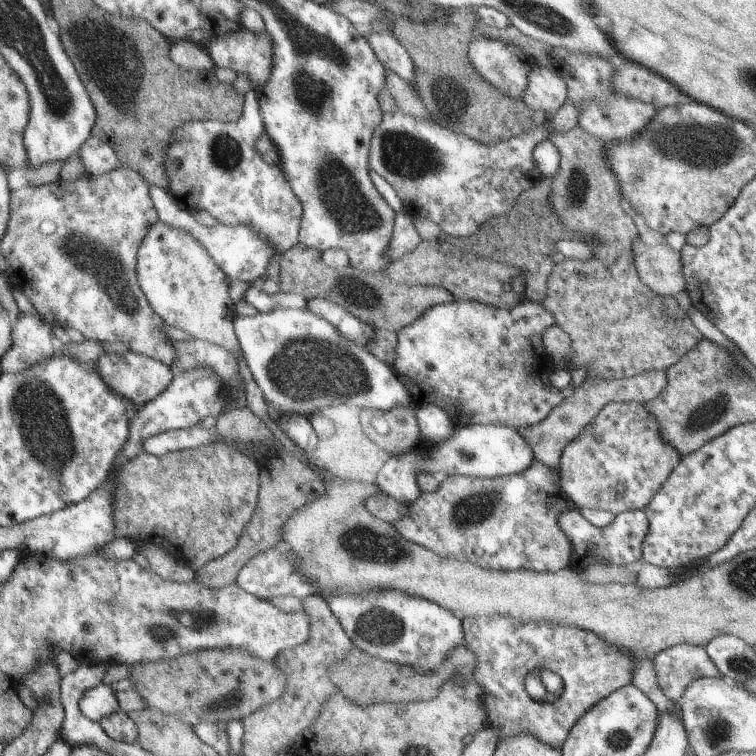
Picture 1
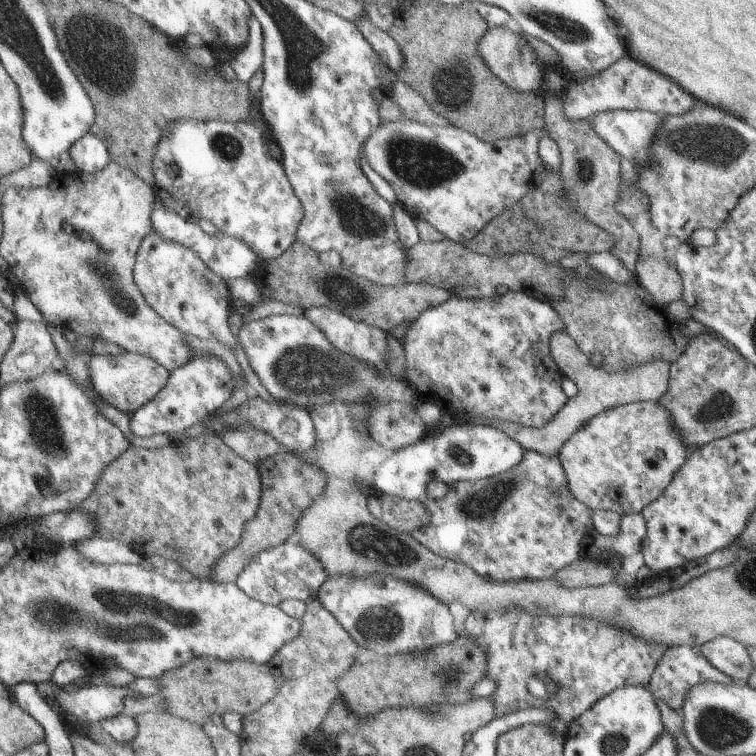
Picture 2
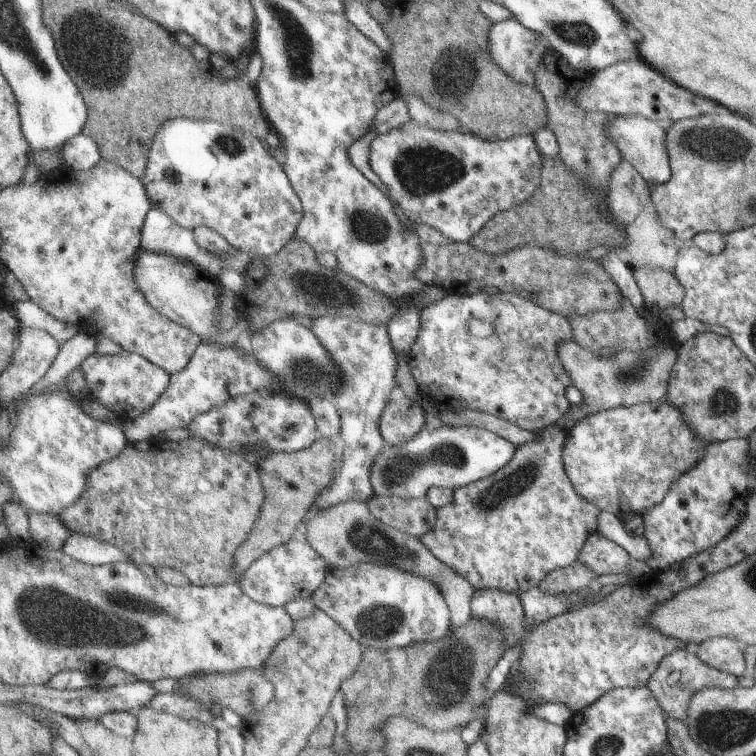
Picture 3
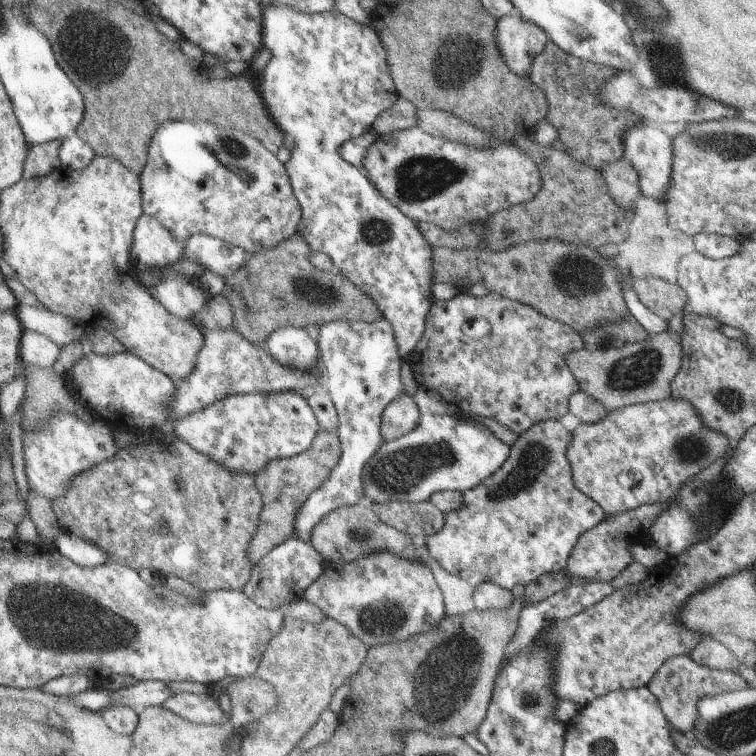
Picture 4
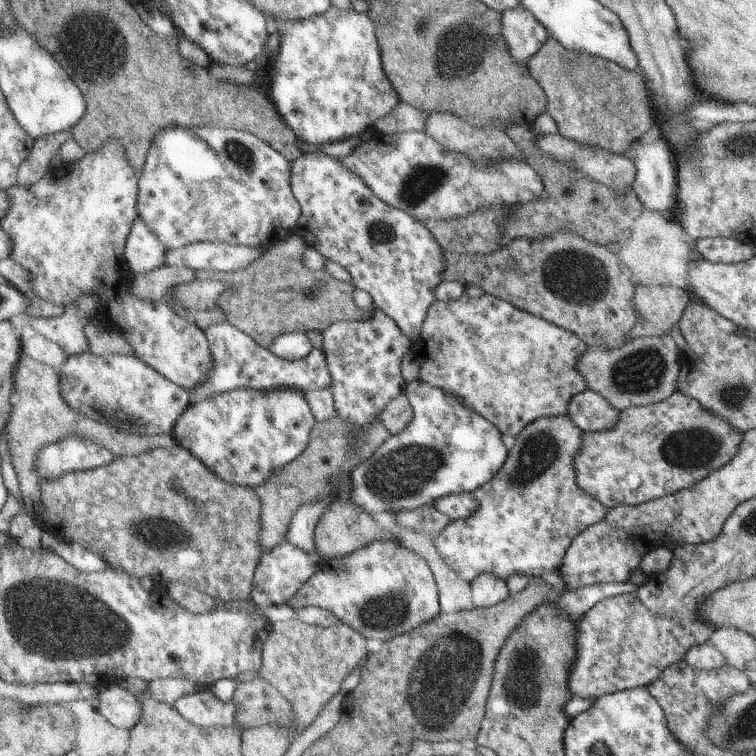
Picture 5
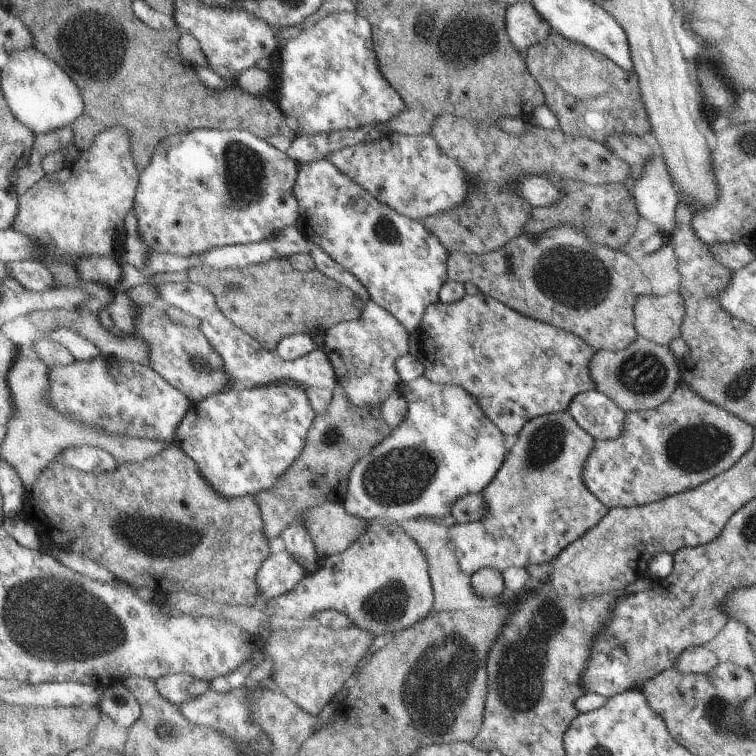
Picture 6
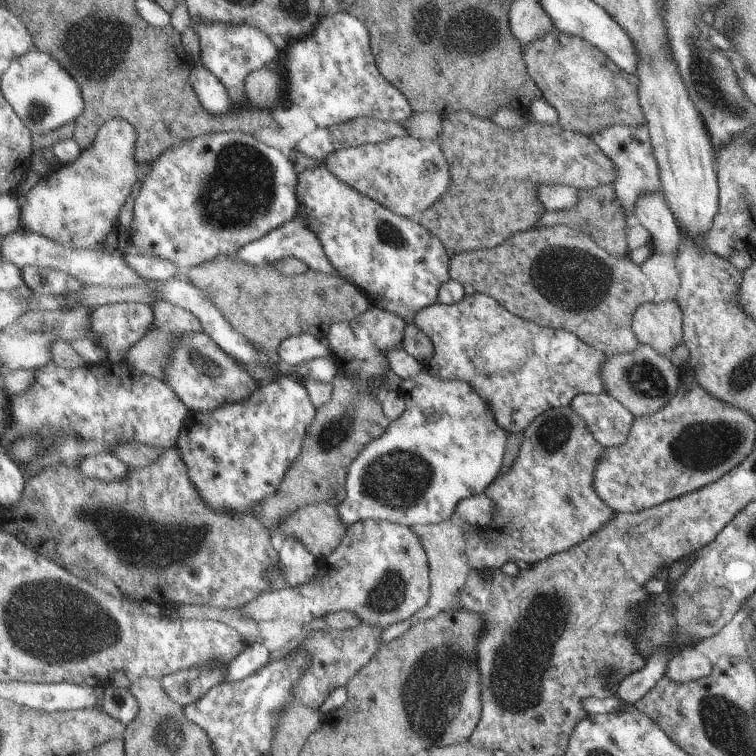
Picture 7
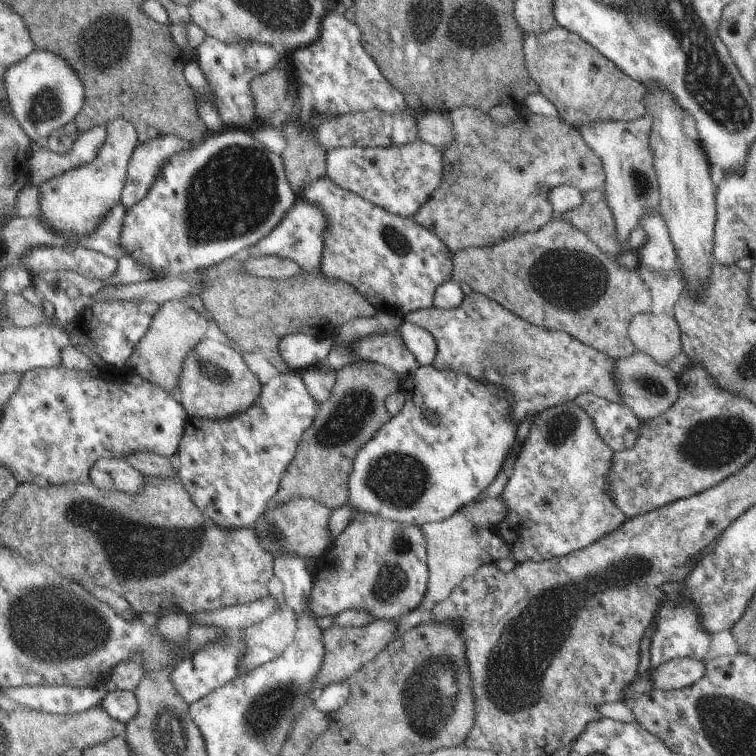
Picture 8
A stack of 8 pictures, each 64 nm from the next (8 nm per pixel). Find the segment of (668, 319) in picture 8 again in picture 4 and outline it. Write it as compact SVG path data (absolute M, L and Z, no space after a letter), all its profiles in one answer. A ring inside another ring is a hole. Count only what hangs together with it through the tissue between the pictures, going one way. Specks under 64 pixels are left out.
M653 276L636 278L633 280L633 287L638 300L646 308L650 308L652 312L667 320L674 314L683 313L688 301L687 292L682 287L662 278Z

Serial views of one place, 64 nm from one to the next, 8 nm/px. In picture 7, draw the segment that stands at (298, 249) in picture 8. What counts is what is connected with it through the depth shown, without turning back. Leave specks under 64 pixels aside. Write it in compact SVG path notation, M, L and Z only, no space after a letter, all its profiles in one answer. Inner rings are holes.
M298 212L296 218L288 224L273 230L259 241L254 241L252 244L245 246L236 255L230 256L231 259L234 259L238 263L248 263L252 266L266 266L270 263L274 263L275 260L282 260L282 258L288 257L302 260L302 262L313 271L340 277L332 262L328 260L327 254L323 249L323 243L320 242L319 235L311 229L311 223L308 223L307 219L302 215L298 216Z

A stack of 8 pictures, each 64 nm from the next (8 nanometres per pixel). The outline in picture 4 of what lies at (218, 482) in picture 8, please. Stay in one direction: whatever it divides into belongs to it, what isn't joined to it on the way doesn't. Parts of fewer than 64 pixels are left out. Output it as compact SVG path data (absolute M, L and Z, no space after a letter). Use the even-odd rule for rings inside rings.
M296 391L228 396L210 408L178 420L174 429L179 439L208 454L222 466L228 466L228 470L257 476L272 462L290 460L309 450L320 432L315 412L305 394ZM292 406L298 406L298 414Z

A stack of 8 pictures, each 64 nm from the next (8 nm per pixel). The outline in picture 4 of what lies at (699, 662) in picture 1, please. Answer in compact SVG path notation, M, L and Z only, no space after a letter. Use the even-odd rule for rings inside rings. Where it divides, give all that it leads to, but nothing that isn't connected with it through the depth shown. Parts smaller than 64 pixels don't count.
M689 655L669 660L647 686L650 691L658 696L670 728L674 728L678 732L684 732L684 734L688 733L689 736L693 736L694 726L696 726L694 720L698 716L696 706L698 706L700 698L714 696L714 694L720 694L720 692L743 690L747 687L748 684L746 684L739 672L708 668L708 666L698 664L698 662L692 660Z

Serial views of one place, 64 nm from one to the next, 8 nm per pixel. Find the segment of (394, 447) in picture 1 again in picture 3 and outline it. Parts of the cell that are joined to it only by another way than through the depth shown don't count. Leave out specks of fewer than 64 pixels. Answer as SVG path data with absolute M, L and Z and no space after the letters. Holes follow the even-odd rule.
M408 397L390 400L384 406L379 422L379 431L385 446L393 447L411 440L422 430L426 419L424 408L419 402Z

